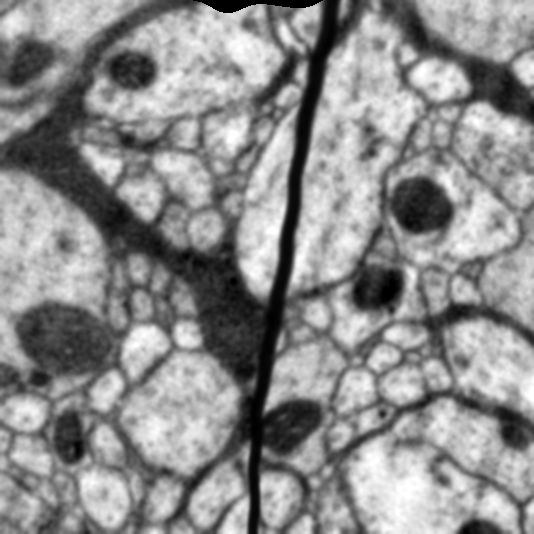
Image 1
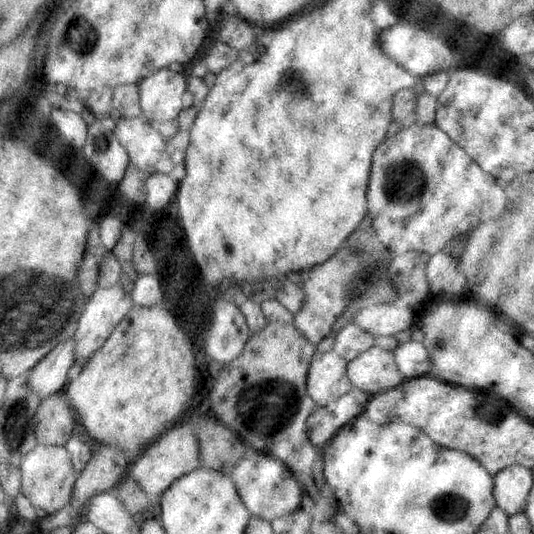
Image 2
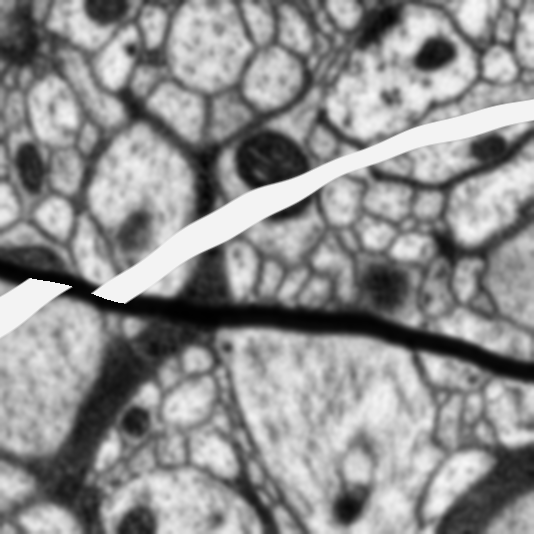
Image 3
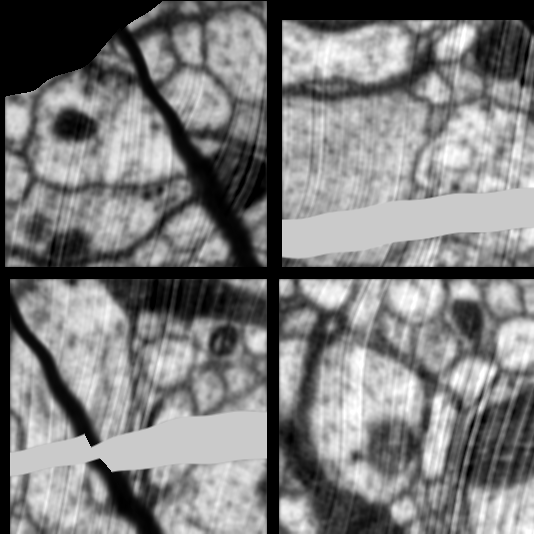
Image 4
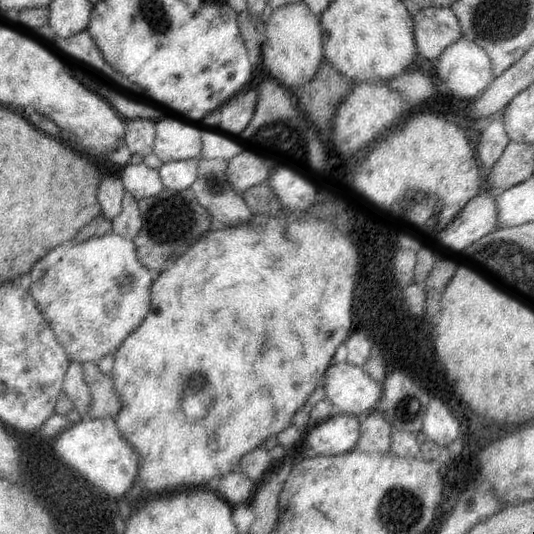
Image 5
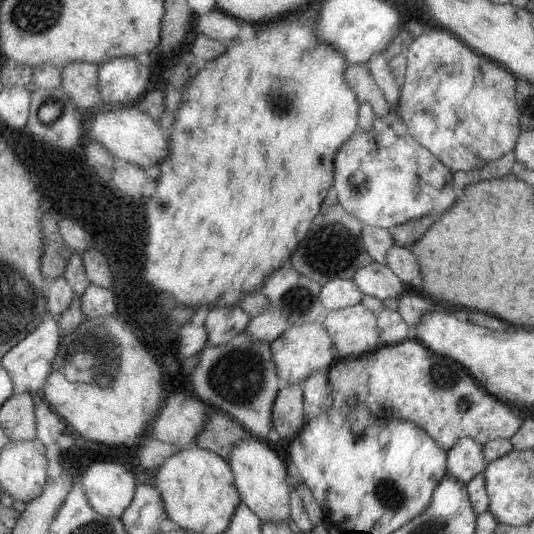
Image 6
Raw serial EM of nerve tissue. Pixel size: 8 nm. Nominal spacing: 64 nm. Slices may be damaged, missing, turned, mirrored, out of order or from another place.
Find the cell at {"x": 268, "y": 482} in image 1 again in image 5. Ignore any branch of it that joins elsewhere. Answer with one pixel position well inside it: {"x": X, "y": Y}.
{"x": 290, "y": 44}

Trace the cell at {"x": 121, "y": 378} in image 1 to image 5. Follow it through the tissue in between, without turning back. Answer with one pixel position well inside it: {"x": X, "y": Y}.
{"x": 522, "y": 201}

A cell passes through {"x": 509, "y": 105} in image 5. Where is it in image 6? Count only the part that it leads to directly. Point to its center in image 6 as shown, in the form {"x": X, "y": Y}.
{"x": 24, "y": 469}

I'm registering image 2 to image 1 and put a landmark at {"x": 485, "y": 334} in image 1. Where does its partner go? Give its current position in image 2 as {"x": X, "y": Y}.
{"x": 466, "y": 318}

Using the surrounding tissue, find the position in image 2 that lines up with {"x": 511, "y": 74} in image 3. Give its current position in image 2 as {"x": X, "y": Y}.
{"x": 523, "y": 477}

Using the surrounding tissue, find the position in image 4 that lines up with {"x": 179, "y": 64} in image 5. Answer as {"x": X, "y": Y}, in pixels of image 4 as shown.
{"x": 127, "y": 145}

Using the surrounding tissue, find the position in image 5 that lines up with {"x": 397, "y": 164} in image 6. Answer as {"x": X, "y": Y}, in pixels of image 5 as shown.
{"x": 80, "y": 302}

